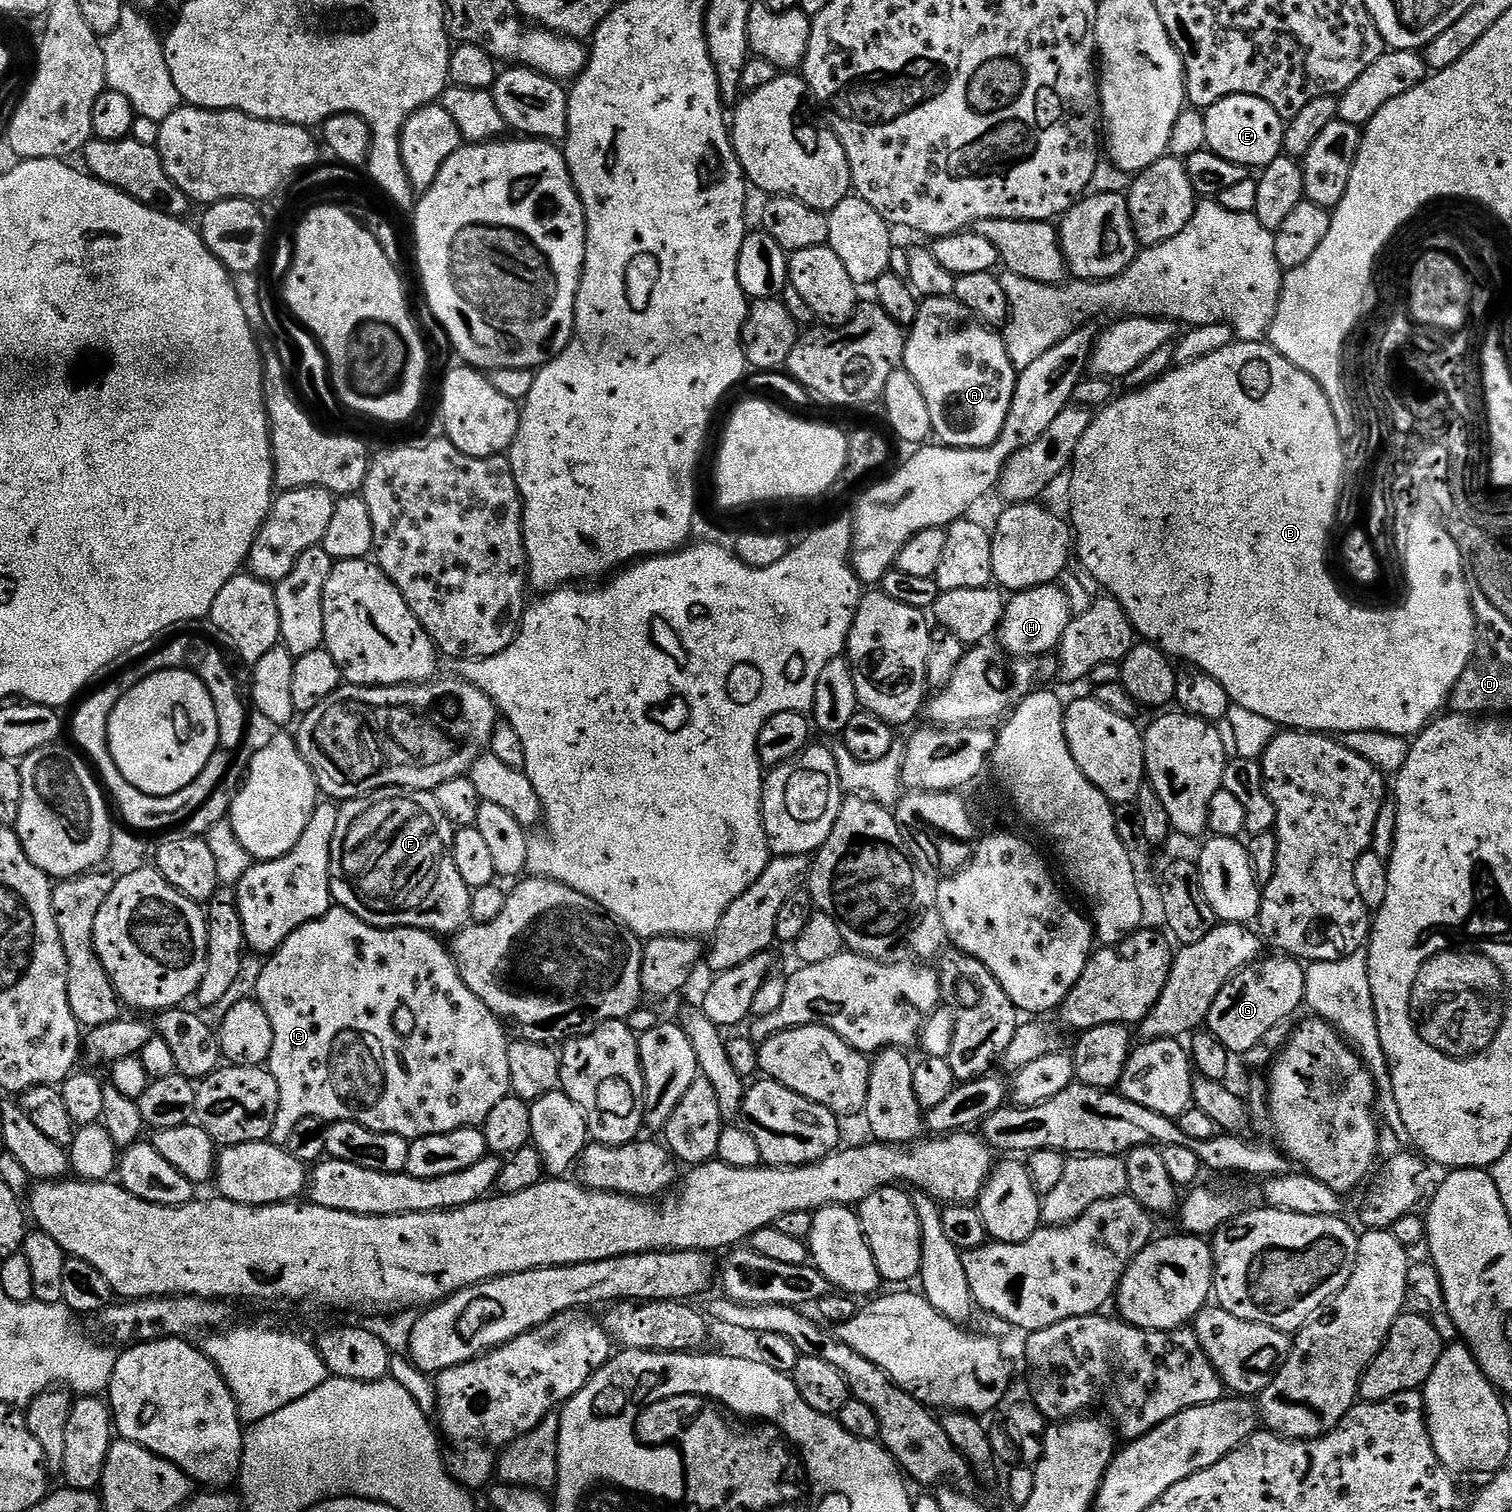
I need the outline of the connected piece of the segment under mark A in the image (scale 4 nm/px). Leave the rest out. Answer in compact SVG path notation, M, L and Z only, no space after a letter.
M929 296L920 300L920 309L916 315L916 321L910 325L906 332L903 371L910 373L914 382L918 382L918 390L922 390L922 398L926 398L926 406L930 409L930 422L935 439L946 448L989 448L995 444L1002 434L1002 426L1006 426L1006 414L1010 414L1010 406L1016 389L1017 365L1013 364L1010 354L1004 345L1004 337L995 328L982 323L966 306L962 306L952 296Z

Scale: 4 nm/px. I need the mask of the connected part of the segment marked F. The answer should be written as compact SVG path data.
M408 790L403 794L369 794L359 796L357 800L345 800L339 805L338 830L334 830L332 843L332 861L330 862L330 886L332 887L333 901L339 907L345 908L362 922L375 928L421 928L423 932L433 934L455 934L468 927L472 915L470 914L470 898L472 889L462 882L462 874L458 874L458 866L454 866L454 838L456 828L442 814L442 806L438 806L435 795L428 790Z

